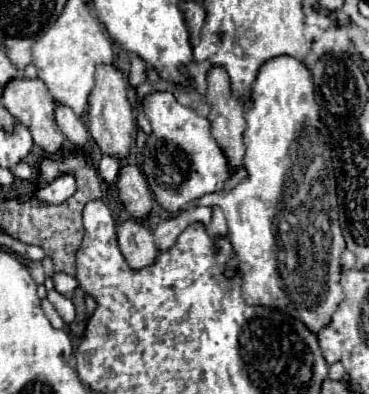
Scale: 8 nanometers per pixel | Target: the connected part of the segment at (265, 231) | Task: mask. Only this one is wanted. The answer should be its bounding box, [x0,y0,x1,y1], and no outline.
[199,58,345,334]

